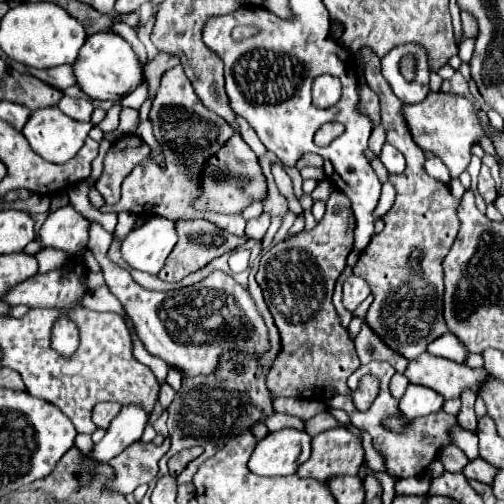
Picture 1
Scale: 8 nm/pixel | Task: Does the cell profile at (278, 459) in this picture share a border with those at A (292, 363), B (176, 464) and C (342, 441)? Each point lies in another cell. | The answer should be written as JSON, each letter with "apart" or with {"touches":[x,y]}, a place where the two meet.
{"A":"apart","B":"apart","C":{"touches":[307,459]}}

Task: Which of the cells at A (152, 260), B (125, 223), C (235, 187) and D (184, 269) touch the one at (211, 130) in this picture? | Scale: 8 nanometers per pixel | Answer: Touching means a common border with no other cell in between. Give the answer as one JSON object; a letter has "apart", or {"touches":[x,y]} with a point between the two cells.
{"A":{"touches":[161,216]},"B":{"touches":[128,212]},"C":{"touches":[201,181]},"D":{"touches":[213,224]}}

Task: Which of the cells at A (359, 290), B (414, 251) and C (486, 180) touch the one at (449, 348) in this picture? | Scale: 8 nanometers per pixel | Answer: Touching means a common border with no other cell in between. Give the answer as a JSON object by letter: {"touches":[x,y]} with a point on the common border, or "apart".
{"A":"apart","B":{"touches":[435,339]},"C":"apart"}

